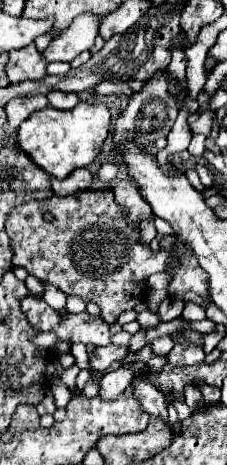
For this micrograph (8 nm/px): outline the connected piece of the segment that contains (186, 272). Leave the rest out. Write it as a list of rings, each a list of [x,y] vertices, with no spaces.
[[[186,257],[180,261],[180,265],[168,269],[168,273],[174,275],[168,293],[170,297],[182,299],[182,301],[192,301],[198,305],[204,305],[210,297],[208,293],[208,275],[200,265],[196,263],[196,257]]]

